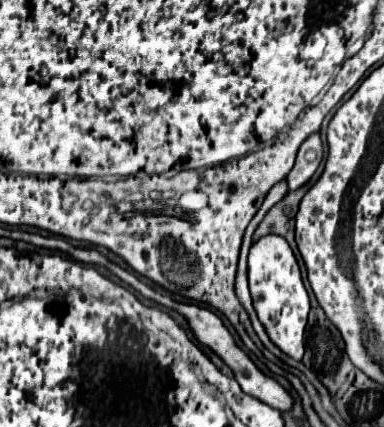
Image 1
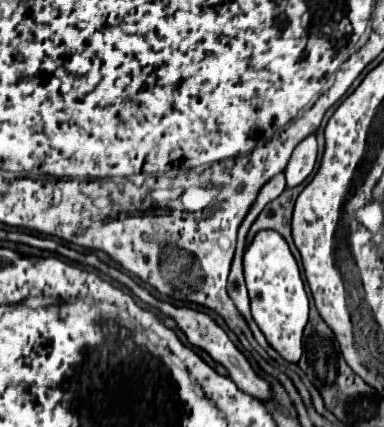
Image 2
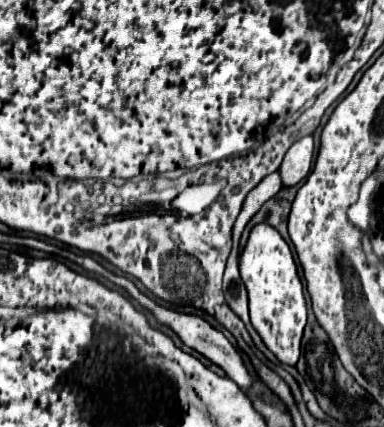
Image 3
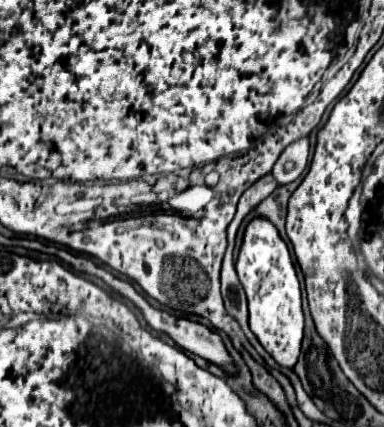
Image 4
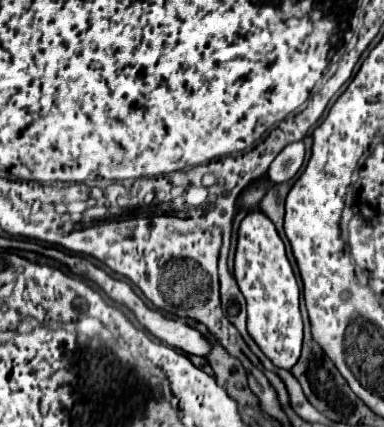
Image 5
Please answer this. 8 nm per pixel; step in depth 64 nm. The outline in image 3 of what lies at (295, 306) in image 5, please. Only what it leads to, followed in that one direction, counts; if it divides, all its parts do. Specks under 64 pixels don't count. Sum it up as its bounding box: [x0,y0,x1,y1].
[240,224,306,366]

